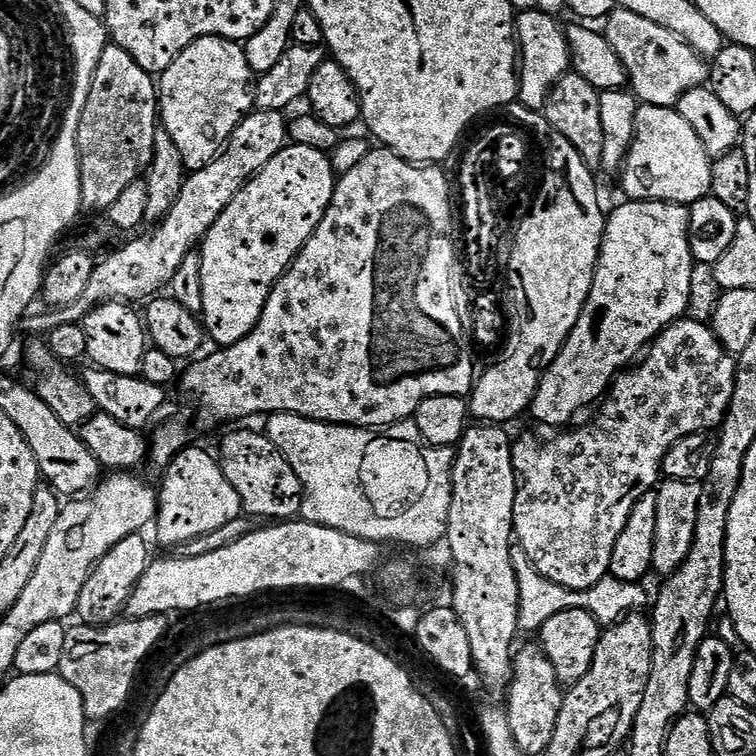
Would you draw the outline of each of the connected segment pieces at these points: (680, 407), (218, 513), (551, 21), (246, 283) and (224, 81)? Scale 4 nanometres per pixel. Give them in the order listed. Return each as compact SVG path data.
M691 318L675 320L666 331L661 332L648 345L639 363L621 371L620 375L613 380L606 399L599 405L599 408L601 407L600 413L597 414L593 424L588 424L585 428L573 427L571 430L561 431L559 434L553 435L556 437L546 441L545 444L536 436L524 436L521 440L517 439L512 445L512 461L516 471L516 497L514 498L514 526L512 530L519 551L520 548L524 551L523 559L534 565L536 572L542 574L542 578L550 578L550 582L554 582L558 586L566 586L570 590L592 588L602 577L609 575L608 567L610 566L610 558L614 554L614 542L618 542L618 534L622 534L622 530L630 518L630 510L634 510L636 503L661 483L662 469L665 467L668 451L678 441L687 436L693 436L696 432L719 429L720 425L723 424L724 415L730 406L730 398L734 394L735 377L736 356L723 348L719 338L712 333L711 327L705 321L703 324L702 321L691 320Z
M189 446L176 453L176 457L166 465L164 485L158 488L158 507L154 529L156 540L164 548L179 549L202 534L210 534L226 522L241 519L240 495L220 468L219 459L204 448Z
M545 10L522 12L516 18L518 41L518 75L520 77L519 103L527 108L543 109L548 103L552 87L563 78L570 68L568 37L565 29Z
M289 143L278 154L274 154L274 158L270 158L270 162L266 162L266 166L262 166L262 170L258 170L258 174L249 180L248 185L234 198L234 202L230 202L230 206L226 206L226 210L222 210L218 222L214 222L212 229L204 236L198 248L202 262L202 323L207 339L211 343L213 340L216 346L229 348L242 342L242 338L246 338L246 334L250 334L254 330L254 326L258 326L258 320L262 318L262 312L272 293L272 285L279 282L282 274L294 262L296 255L304 249L306 242L322 222L322 218L332 201L332 196L336 193L338 176L337 173L332 173L332 164L328 159L329 157L325 153L314 150L310 146Z
M203 36L158 76L158 120L178 142L189 173L202 170L224 151L236 127L254 108L254 73L243 47L235 40Z

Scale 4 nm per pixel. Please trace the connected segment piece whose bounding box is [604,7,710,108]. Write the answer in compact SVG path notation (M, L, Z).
M617 7L607 17L604 33L610 46L614 46L614 54L622 58L622 64L628 71L631 91L640 104L676 108L684 94L701 87L709 79L709 61L696 52L690 42L651 22L650 18Z

